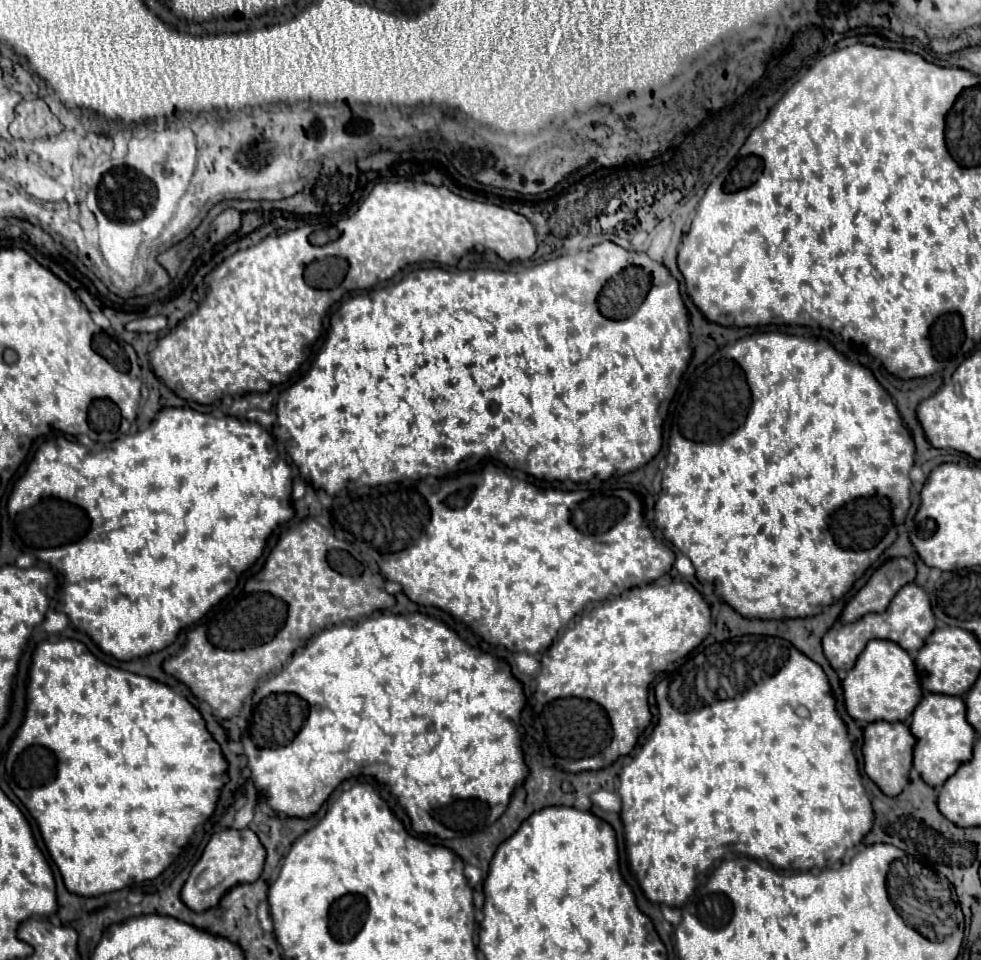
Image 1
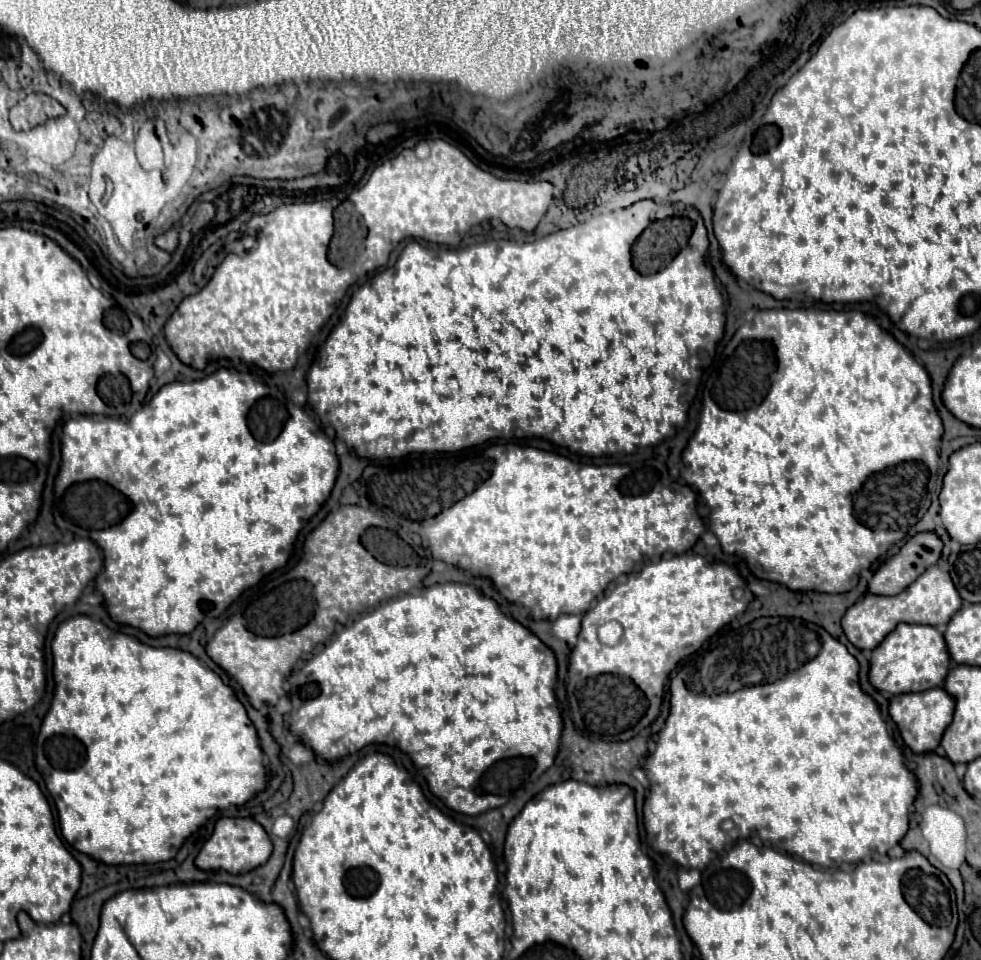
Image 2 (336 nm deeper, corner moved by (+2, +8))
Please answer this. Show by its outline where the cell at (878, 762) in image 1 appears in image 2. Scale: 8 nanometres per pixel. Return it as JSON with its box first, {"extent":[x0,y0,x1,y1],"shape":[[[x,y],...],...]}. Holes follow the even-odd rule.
{"extent":[889,686,955,754],"shape":[[[941,686],[925,690],[925,692],[899,694],[893,698],[893,702],[889,706],[889,714],[891,714],[893,722],[899,726],[899,732],[903,736],[905,744],[917,754],[931,752],[941,744],[941,736],[953,720],[953,710],[955,710],[955,698]]]}

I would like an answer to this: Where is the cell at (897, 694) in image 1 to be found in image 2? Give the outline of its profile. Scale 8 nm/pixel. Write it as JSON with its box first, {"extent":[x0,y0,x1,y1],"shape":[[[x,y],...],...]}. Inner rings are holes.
{"extent":[869,624,951,694],"shape":[[[899,624],[871,654],[869,680],[877,690],[891,694],[921,692],[943,686],[951,668],[951,656],[943,634],[927,624]]]}

